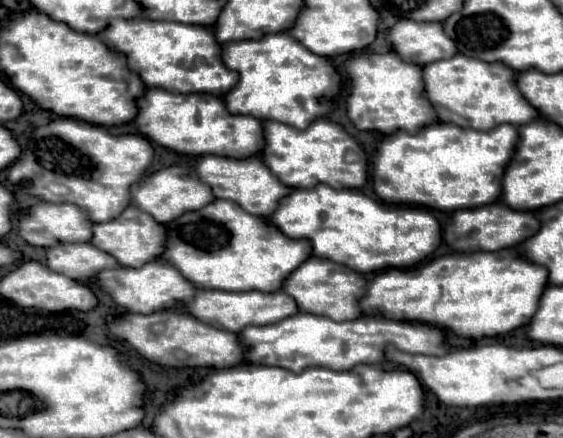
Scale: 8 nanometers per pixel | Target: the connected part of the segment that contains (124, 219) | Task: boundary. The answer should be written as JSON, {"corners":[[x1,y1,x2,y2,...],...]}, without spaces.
{"corners":[[128,206,118,218,112,222,100,222,92,224,92,244,100,248,102,252,114,256,122,266,140,268,146,262,154,262,164,252,164,240,166,240,166,228,164,224,158,224,152,216,138,210,136,206]]}

